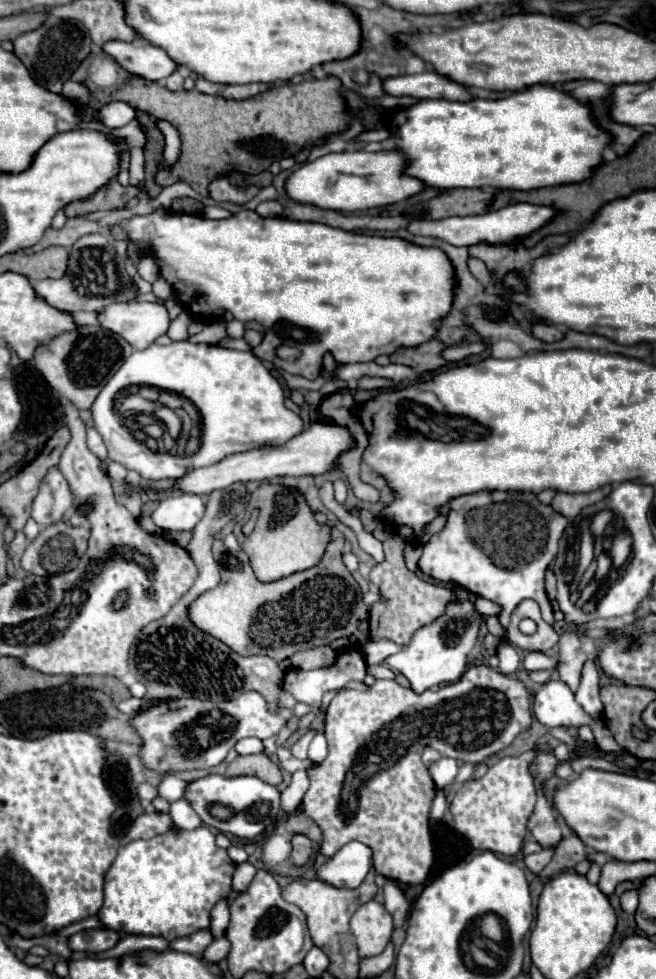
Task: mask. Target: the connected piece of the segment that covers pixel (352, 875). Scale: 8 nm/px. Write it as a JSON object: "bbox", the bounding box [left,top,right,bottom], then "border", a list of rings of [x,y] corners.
{"bbox":[316,842,372,888],"border":[[[348,842],[316,872],[316,880],[336,888],[358,888],[372,866],[372,852],[362,842]]]}

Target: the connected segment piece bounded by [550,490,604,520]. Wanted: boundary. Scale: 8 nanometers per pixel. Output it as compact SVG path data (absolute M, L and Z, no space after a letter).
M594 490L594 492L586 492L586 494L566 494L566 492L558 492L558 494L554 496L554 500L552 500L550 506L552 506L558 514L566 516L568 520L572 520L572 518L576 518L576 516L580 514L582 508L586 508L586 506L590 506L590 504L596 504L596 502L600 502L602 498L604 498L602 490Z

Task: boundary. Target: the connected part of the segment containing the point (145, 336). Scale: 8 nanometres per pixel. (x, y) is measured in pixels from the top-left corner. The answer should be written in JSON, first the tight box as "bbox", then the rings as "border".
{"bbox":[100,302,170,350],"border":[[[114,302],[100,314],[102,328],[118,332],[134,350],[144,350],[156,338],[166,334],[170,326],[168,312],[162,302]]]}

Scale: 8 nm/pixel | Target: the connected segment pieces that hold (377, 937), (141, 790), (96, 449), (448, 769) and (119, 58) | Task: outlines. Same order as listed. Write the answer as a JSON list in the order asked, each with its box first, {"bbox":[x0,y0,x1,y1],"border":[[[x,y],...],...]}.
[{"bbox":[350,900,394,958],"border":[[[370,900],[354,912],[350,920],[350,930],[356,938],[360,958],[370,958],[380,954],[388,944],[394,930],[392,916],[384,908],[384,904]]]},{"bbox":[136,784,158,802],"border":[[[138,784],[136,792],[138,792],[140,800],[146,800],[146,802],[152,802],[158,796],[158,788],[152,784]]]},{"bbox":[86,426,108,462],"border":[[[88,426],[88,428],[86,428],[86,434],[88,434],[88,448],[90,448],[102,462],[108,462],[106,446],[102,444],[102,436],[98,434],[98,430],[96,430],[94,426]]]},{"bbox":[428,758,458,788],"border":[[[440,758],[428,766],[430,776],[438,788],[452,784],[458,774],[458,762],[454,758]]]},{"bbox":[102,38,178,82],"border":[[[142,38],[132,42],[106,42],[102,48],[126,72],[144,80],[162,82],[166,76],[170,76],[170,72],[178,68],[178,64],[170,56],[166,56],[162,48],[150,46],[150,43]]]}]

